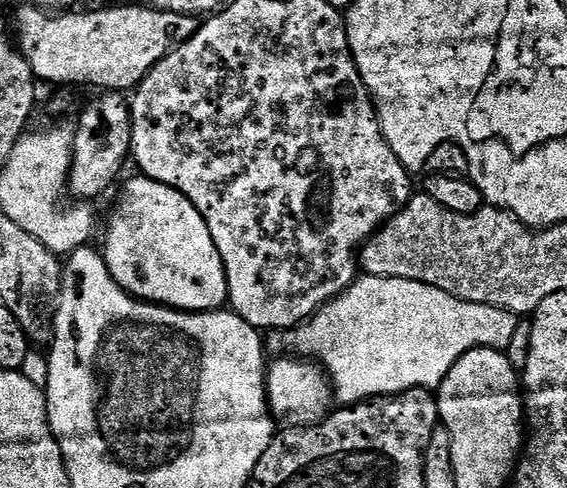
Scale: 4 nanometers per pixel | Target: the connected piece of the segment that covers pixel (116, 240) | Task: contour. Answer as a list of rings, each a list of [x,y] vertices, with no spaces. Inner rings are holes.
[[[134,176],[122,183],[119,210],[107,222],[103,261],[120,289],[144,302],[184,312],[210,312],[227,302],[227,281],[221,256],[205,220],[172,186]]]

